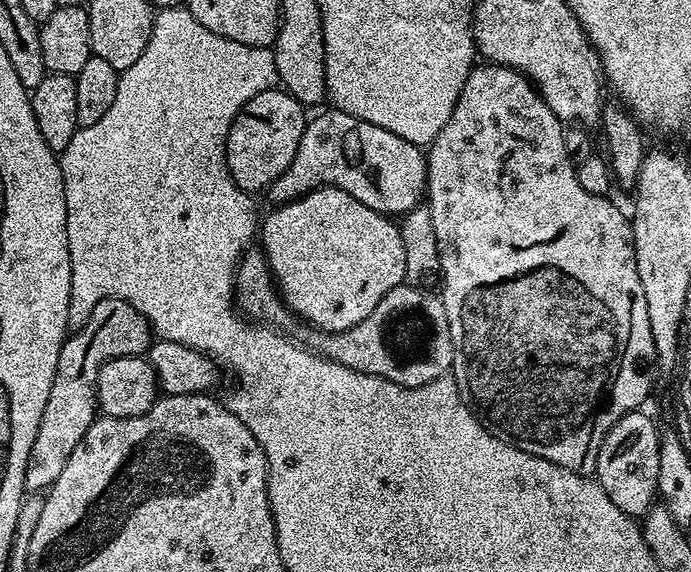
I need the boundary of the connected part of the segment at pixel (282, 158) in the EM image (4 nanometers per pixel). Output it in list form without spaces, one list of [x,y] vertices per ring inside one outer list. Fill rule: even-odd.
[[[283,87],[254,94],[246,106],[234,118],[230,134],[226,138],[226,162],[232,181],[249,194],[263,193],[294,162],[298,142],[306,123],[305,105],[298,103]]]

